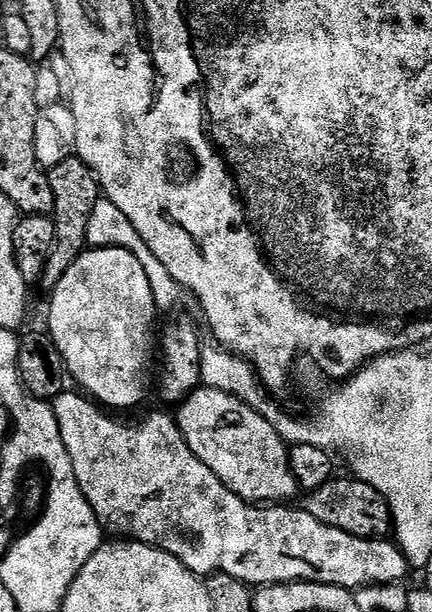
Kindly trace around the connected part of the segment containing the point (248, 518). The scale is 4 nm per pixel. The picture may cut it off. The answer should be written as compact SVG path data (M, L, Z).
M64 390L54 399L53 407L55 409L55 417L57 418L57 426L61 430L61 438L65 442L65 450L69 450L69 458L73 462L73 474L77 478L77 482L89 502L89 506L93 506L93 510L99 519L99 525L110 535L112 532L115 535L112 537L126 538L131 542L148 544L154 548L161 549L162 552L173 554L173 558L177 558L190 572L195 573L200 578L206 578L212 573L223 573L225 575L232 575L237 580L242 580L248 586L310 582L312 584L332 584L338 588L358 590L372 584L398 584L406 581L407 572L409 573L407 559L403 557L403 552L400 550L399 545L390 539L345 534L345 530L337 530L333 526L325 526L325 522L317 522L317 518L313 518L313 514L303 511L302 507L260 506L242 500L240 496L233 494L233 490L226 488L221 482L221 478L217 478L217 474L213 474L213 470L209 470L209 466L205 466L205 462L201 462L197 458L197 454L193 454L193 450L189 450L189 446L181 434L174 415L166 416L163 412L155 412L152 416L145 417L140 424L122 424L121 421L114 420L111 417L114 415L108 414L98 403L92 402L86 395L80 394L78 391L75 392Z

